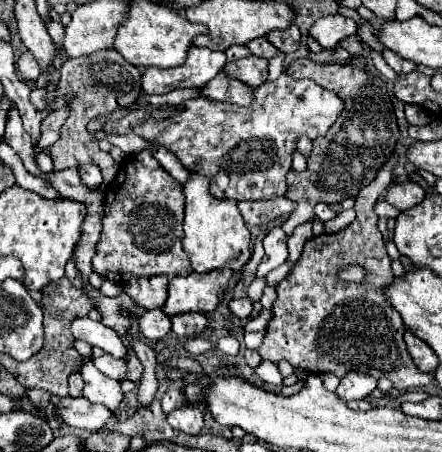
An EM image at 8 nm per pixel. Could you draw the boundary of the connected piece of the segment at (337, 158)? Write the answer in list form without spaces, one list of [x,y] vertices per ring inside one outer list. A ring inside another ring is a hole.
[[[310,58],[294,60],[288,70],[292,78],[308,78],[316,84],[334,90],[346,98],[346,110],[338,122],[328,130],[326,136],[316,138],[312,144],[312,154],[304,172],[288,172],[288,198],[296,202],[296,210],[290,214],[286,222],[282,222],[282,230],[286,236],[292,236],[294,228],[310,222],[314,218],[314,206],[318,202],[338,204],[344,198],[356,198],[358,190],[368,186],[386,160],[396,150],[396,142],[400,138],[400,128],[394,116],[394,106],[390,102],[390,94],[386,90],[384,80],[376,70],[360,70],[354,66],[328,66],[318,64]]]

